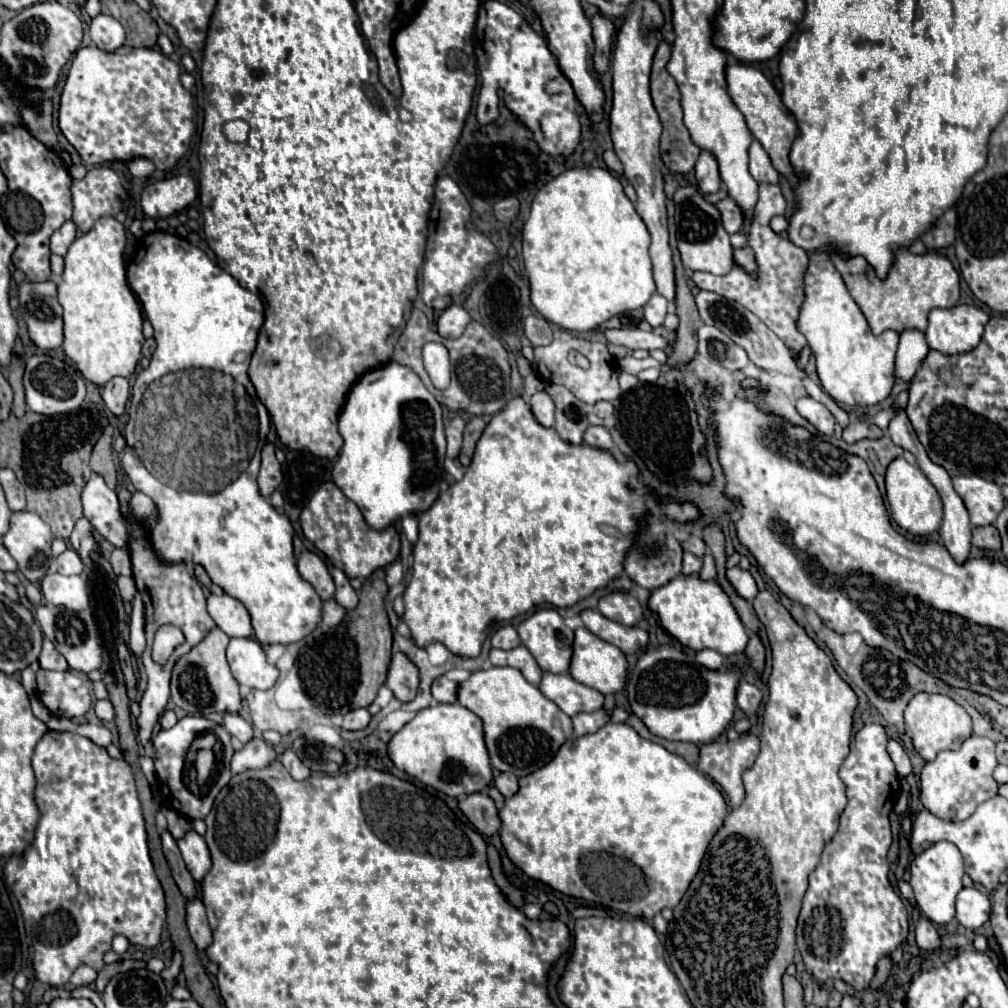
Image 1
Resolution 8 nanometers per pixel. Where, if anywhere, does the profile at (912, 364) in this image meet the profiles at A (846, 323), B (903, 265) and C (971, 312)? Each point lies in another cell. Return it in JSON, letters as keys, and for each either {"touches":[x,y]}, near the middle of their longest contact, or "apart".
{"A":{"touches":[895,356]},"B":{"touches":[912,329]},"C":{"touches":[926,341]}}

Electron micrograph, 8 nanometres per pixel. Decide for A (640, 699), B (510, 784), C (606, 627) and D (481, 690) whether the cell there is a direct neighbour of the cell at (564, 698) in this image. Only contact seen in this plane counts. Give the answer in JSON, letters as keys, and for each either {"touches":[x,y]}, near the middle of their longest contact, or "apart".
{"A":"apart","B":"apart","C":"apart","D":{"touches":[554,703]}}

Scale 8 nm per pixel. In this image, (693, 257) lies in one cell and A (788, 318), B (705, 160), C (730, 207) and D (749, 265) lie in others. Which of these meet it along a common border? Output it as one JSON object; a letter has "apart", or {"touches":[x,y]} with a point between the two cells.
{"A":{"touches":[712,273]},"B":{"touches":[699,188]},"C":{"touches":[721,220]},"D":{"touches":[732,256]}}

